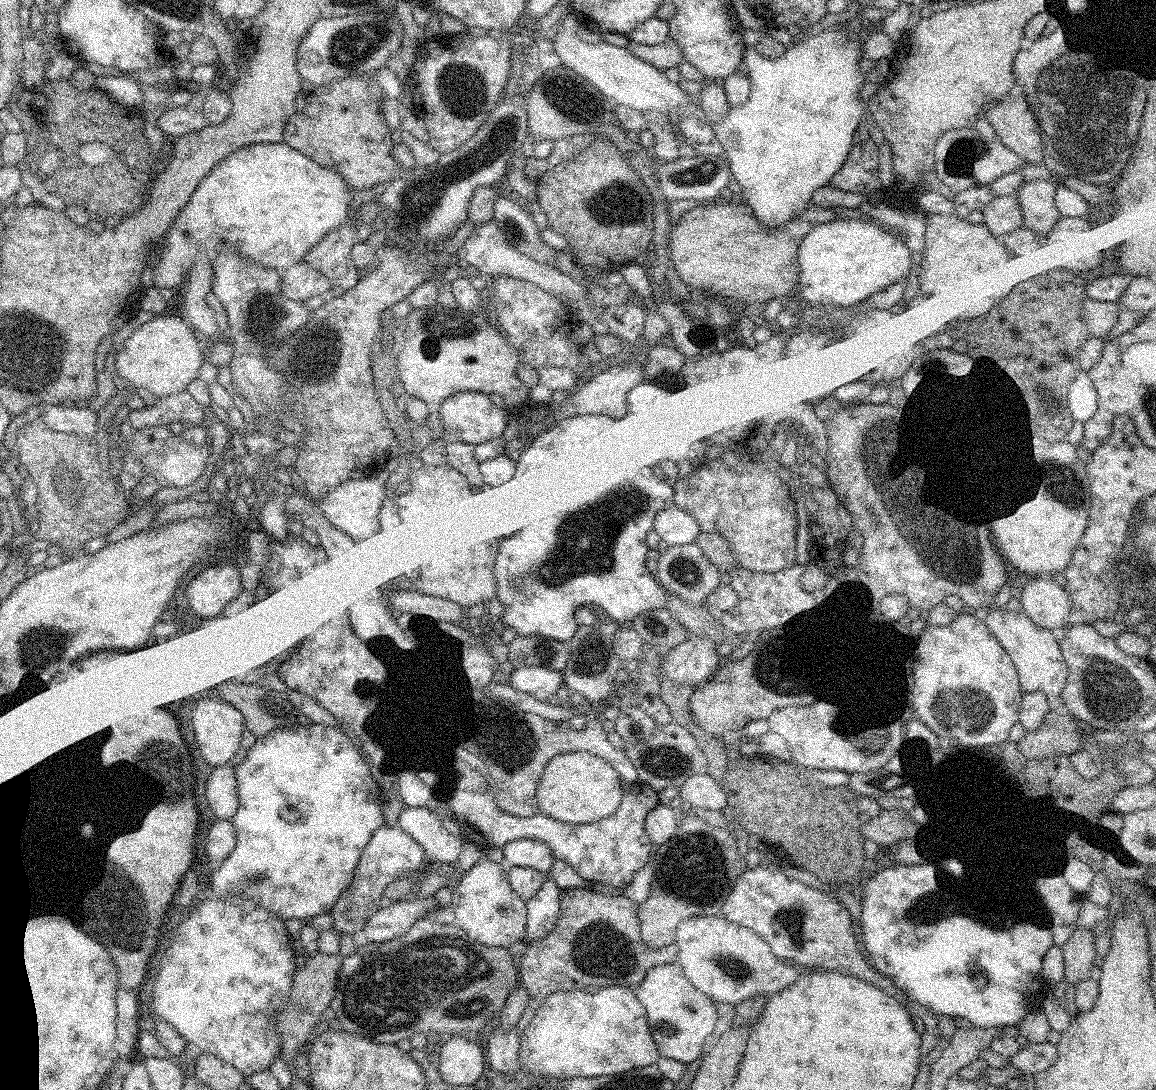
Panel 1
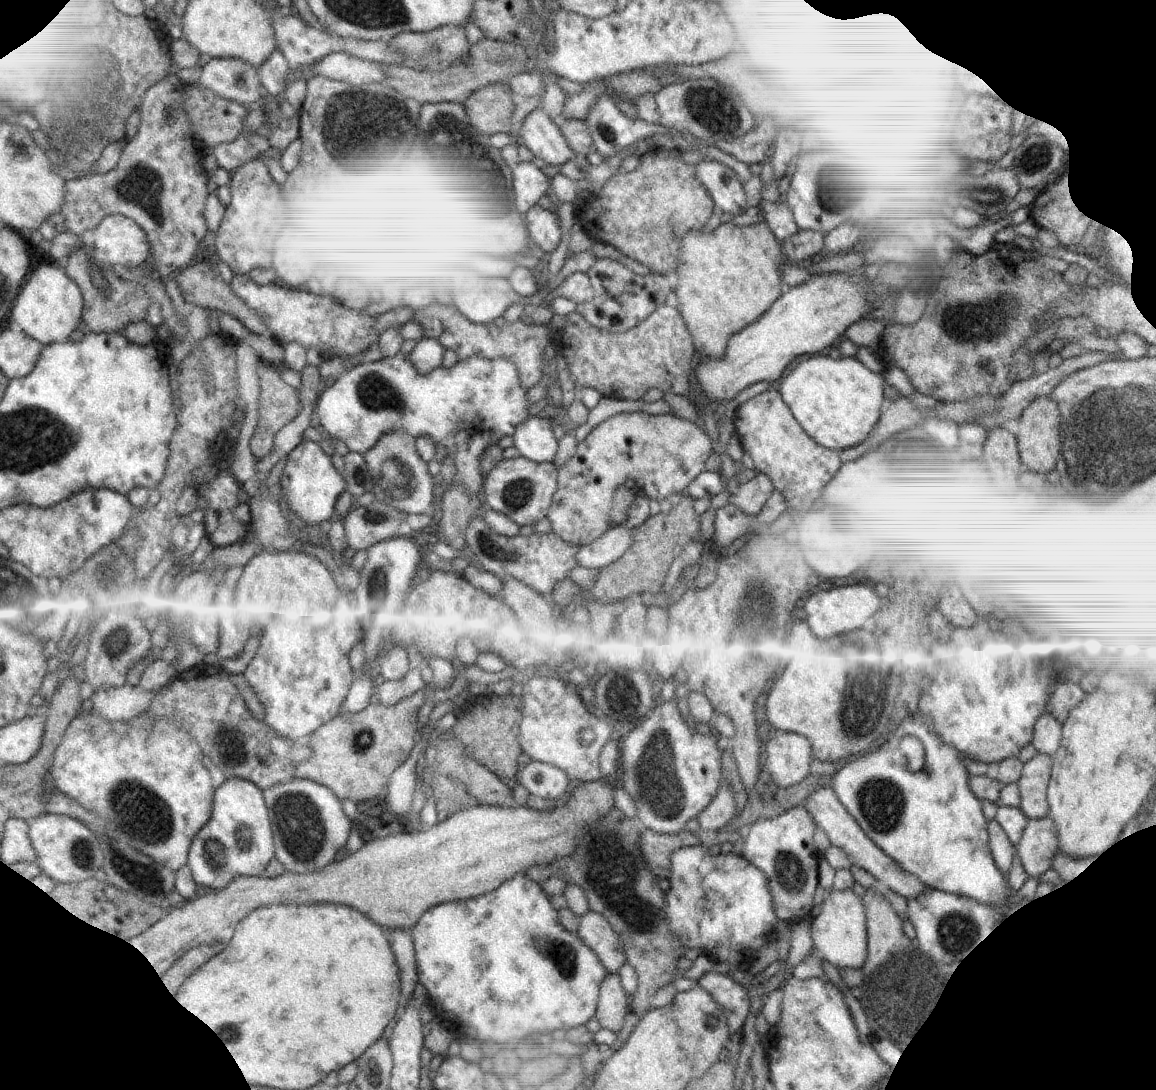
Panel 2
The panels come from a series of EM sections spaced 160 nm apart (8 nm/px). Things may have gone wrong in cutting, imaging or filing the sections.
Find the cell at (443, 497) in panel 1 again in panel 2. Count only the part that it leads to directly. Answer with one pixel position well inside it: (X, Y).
(320, 322)

